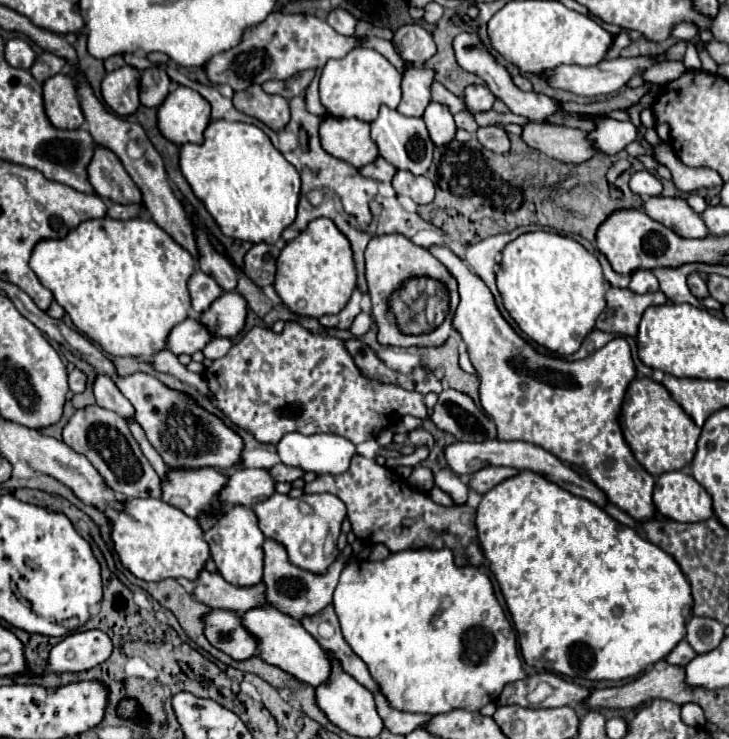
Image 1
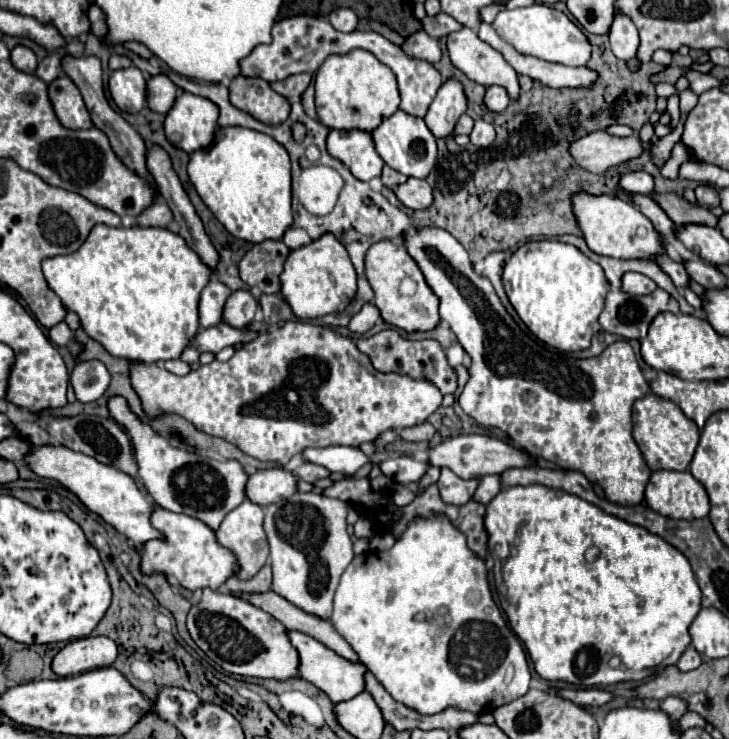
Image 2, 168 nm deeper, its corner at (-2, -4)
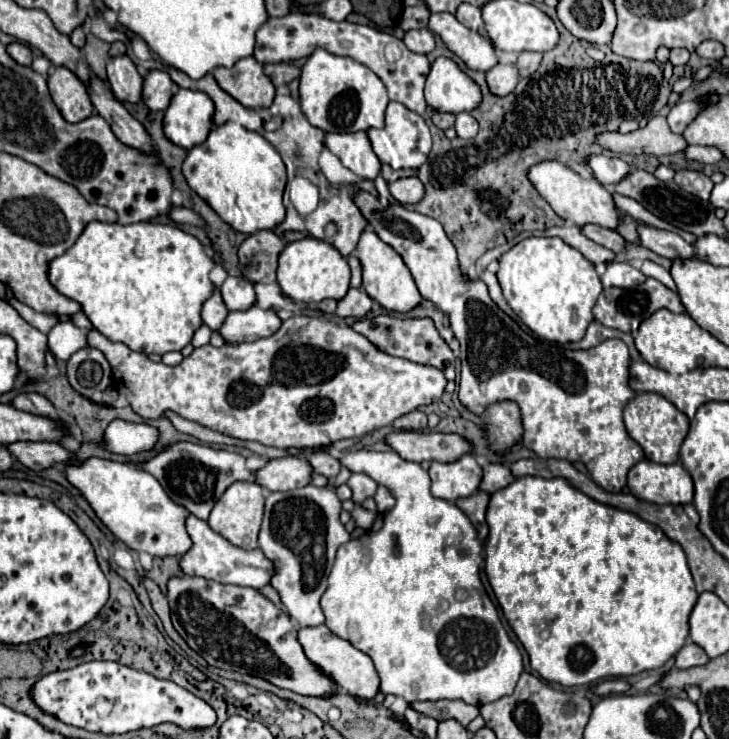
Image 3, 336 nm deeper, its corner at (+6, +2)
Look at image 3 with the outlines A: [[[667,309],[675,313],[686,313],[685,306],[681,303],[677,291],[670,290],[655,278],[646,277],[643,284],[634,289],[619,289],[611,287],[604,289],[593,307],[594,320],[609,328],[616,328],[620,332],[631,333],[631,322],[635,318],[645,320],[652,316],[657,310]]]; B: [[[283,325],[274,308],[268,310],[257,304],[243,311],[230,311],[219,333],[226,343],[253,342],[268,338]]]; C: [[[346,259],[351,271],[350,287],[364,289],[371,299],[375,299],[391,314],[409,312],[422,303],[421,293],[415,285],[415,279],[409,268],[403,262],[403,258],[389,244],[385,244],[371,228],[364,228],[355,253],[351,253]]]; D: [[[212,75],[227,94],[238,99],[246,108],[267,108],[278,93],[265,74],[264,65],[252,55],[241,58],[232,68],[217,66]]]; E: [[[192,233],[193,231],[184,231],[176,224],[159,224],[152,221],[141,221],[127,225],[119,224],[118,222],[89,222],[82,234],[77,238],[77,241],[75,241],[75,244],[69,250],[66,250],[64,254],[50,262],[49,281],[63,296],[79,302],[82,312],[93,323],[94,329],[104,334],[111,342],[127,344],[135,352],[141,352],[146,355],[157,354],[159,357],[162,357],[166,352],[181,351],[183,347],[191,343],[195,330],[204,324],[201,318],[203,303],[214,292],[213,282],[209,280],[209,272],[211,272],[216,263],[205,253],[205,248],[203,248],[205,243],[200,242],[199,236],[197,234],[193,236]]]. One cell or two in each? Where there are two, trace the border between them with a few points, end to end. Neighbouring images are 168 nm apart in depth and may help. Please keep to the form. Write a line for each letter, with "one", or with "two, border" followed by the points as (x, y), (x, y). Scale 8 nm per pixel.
A: one
B: one
C: two, border (355, 253), (361, 267), (361, 287)
D: one
E: one

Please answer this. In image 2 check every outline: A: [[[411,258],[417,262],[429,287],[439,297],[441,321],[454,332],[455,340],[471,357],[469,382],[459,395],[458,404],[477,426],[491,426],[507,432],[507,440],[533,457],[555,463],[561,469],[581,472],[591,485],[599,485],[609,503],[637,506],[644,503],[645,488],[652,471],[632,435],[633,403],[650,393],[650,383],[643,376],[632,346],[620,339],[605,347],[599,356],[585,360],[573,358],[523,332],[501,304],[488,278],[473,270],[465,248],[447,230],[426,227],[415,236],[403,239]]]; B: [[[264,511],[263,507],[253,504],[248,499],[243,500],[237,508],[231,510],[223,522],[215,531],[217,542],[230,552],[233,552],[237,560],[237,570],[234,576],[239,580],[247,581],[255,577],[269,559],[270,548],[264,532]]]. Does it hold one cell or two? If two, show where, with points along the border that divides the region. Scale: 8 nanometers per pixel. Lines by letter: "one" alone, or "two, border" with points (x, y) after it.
A: one
B: one

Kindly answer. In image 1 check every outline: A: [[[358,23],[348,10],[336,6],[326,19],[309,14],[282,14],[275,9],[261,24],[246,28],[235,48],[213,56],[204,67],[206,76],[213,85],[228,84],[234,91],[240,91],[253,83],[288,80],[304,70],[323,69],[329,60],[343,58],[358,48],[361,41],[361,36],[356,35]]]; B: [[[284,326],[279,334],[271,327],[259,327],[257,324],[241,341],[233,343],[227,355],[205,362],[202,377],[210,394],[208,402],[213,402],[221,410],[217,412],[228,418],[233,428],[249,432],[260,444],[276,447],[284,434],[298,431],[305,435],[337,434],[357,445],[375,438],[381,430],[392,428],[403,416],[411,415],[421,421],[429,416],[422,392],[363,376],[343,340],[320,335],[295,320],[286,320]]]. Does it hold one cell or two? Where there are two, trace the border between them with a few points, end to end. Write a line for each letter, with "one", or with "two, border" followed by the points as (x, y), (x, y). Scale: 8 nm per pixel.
A: two, border (326, 19), (339, 33), (355, 35)
B: one

